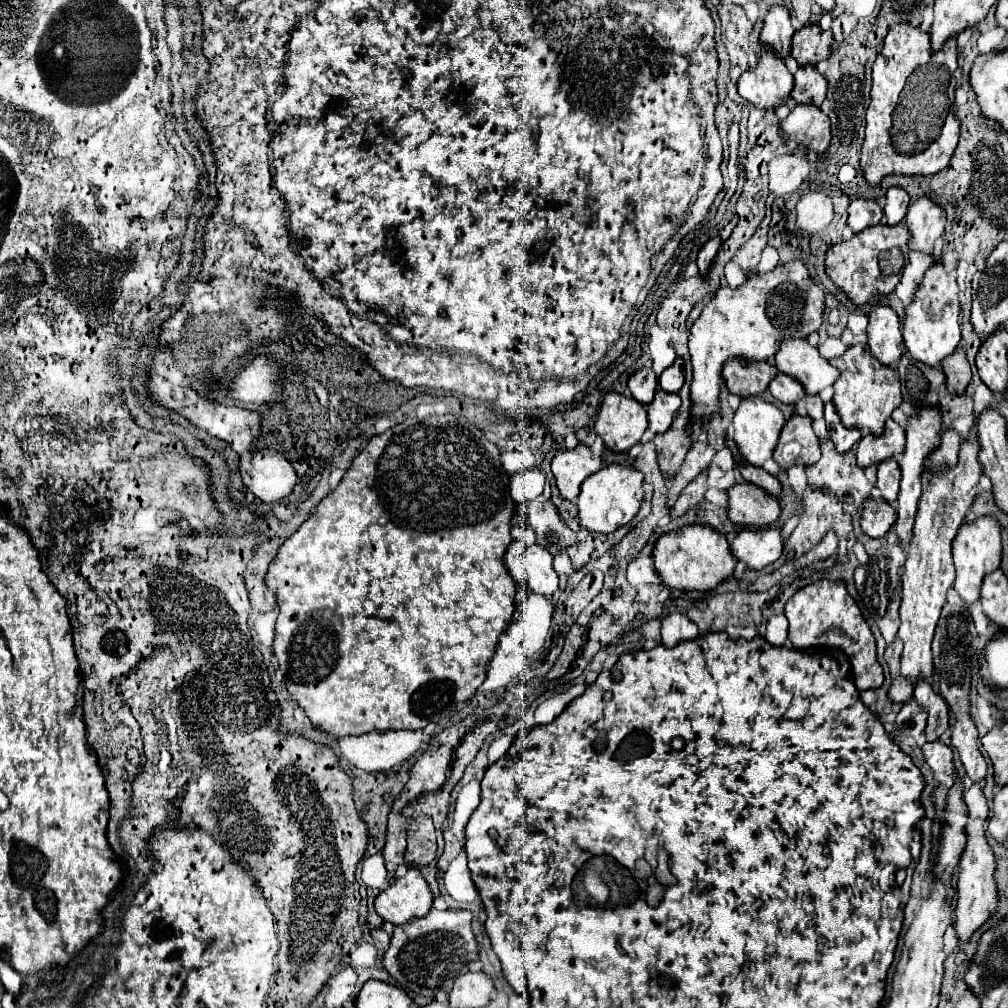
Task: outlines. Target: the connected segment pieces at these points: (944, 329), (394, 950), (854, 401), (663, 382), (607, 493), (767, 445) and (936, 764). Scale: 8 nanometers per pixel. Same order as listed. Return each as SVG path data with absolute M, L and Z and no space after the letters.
M942 260L934 262L926 272L924 278L920 280L912 304L906 306L904 310L904 324L902 324L902 334L904 334L904 344L906 350L910 352L912 358L928 364L928 366L938 366L946 356L954 352L954 348L960 342L960 296L958 296L958 274L956 270L946 272Z
M432 908L422 918L412 918L412 920L408 920L408 924L394 926L390 948L386 950L386 954L382 958L384 968L396 980L396 984L408 994L420 994L426 998L434 998L438 990L448 992L452 988L452 982L462 972L468 972L468 964L478 958L478 948L476 948L474 934L470 930L470 922L472 922L470 910L444 910L444 912L440 912L440 910Z
M866 344L850 346L840 358L830 360L832 366L838 366L840 378L834 382L834 404L842 418L842 424L846 428L858 428L864 434L882 434L884 422L890 418L892 410L902 404L902 390L900 390L900 376L896 370L890 370L874 356L870 356L870 350Z
M676 358L674 364L670 368L666 368L662 374L660 374L660 388L664 392L678 392L684 384L684 368L682 368L682 360Z
M620 464L604 466L596 474L588 476L582 482L582 488L580 488L580 494L576 500L580 526L590 532L602 532L602 534L610 534L616 528L626 526L640 510L640 504L644 498L642 480L644 480L642 472L638 472L630 466L620 466Z
M760 396L742 398L734 412L734 442L744 460L762 466L772 458L784 422L782 412Z
M936 740L936 742L924 742L922 754L926 762L930 764L930 768L934 770L936 780L940 782L940 786L934 790L934 804L938 808L944 808L946 792L950 790L950 784L954 784L954 772L956 772L954 762L952 762L952 750L944 742Z

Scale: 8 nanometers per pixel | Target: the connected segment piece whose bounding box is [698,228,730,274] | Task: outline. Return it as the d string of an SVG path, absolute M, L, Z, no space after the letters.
M730 228L722 230L720 236L708 240L708 242L700 248L700 252L698 252L698 268L700 268L700 274L706 274L706 272L708 272L710 260L714 260L716 252L718 252L718 248L720 248L720 244L722 244L722 240L726 240L728 236L730 236Z

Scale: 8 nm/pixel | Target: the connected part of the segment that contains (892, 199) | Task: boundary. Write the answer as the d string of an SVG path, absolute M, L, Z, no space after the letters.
M888 188L886 192L886 206L884 206L884 218L890 226L896 226L906 216L906 208L910 204L910 196L902 188Z

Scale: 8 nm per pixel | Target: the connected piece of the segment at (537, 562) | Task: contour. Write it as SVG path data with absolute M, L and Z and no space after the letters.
M538 544L526 548L522 554L522 562L526 570L526 590L542 596L550 596L558 590L558 574L552 568L552 554L546 552L546 548Z

